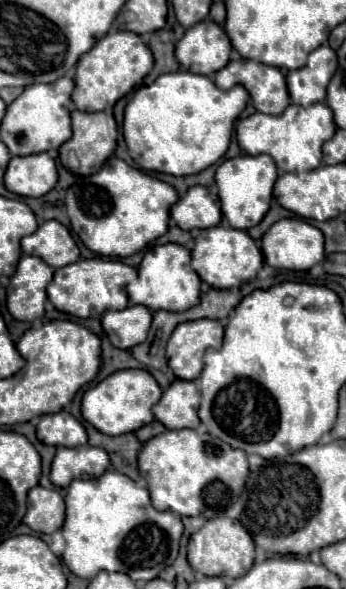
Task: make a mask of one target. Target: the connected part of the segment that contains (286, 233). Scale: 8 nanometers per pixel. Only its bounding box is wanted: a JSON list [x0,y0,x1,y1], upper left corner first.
[261,219,325,271]

